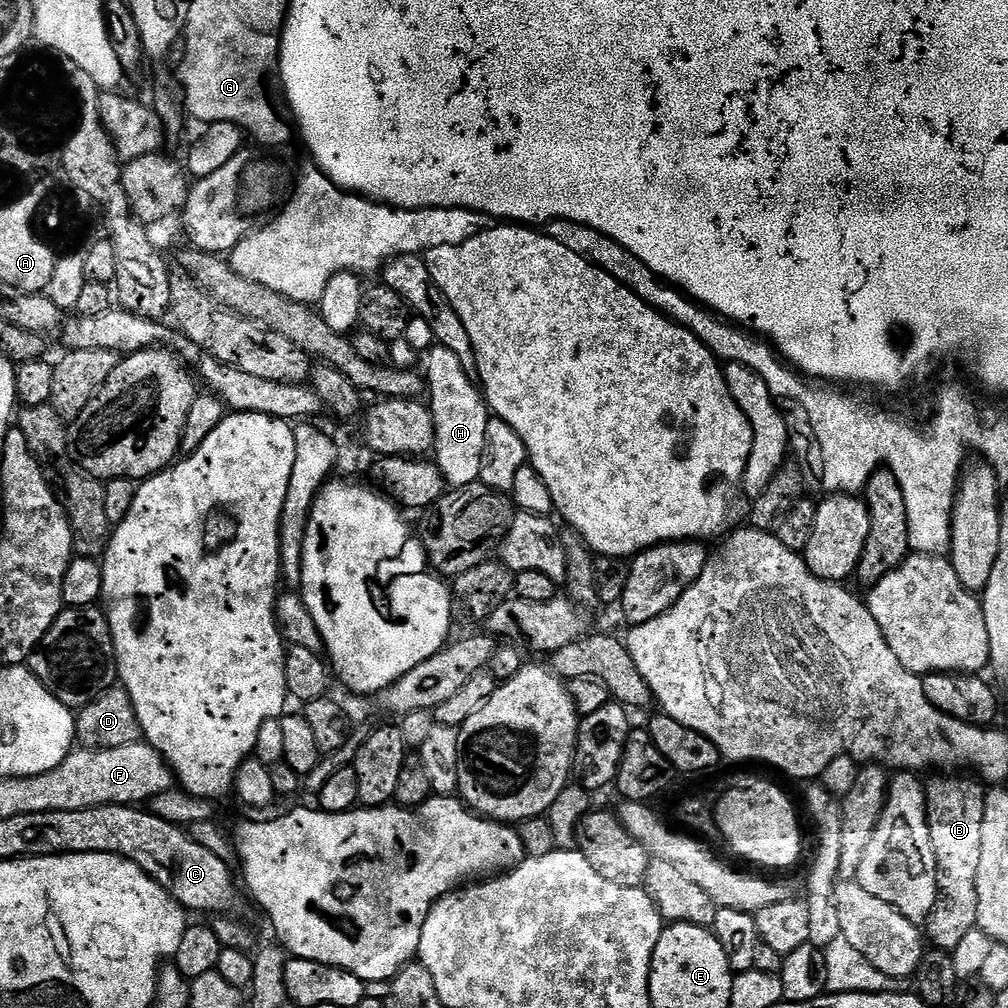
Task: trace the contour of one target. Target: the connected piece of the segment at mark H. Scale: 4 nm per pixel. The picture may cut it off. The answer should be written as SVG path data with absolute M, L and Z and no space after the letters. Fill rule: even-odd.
M436 346L427 356L426 388L430 396L432 392L430 407L436 431L434 463L442 470L449 489L475 484L482 470L482 446L486 446L486 426L490 419L484 393L477 381L462 370L462 362L458 362L458 354L454 354L454 350Z

